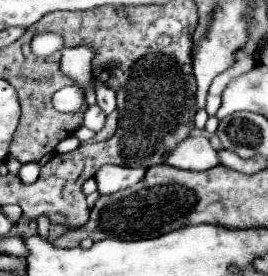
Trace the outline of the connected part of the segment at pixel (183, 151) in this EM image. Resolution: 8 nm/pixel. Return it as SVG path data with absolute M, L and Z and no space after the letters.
M192 135L186 141L182 141L174 151L170 151L166 163L178 169L206 171L220 165L220 157L204 135Z

